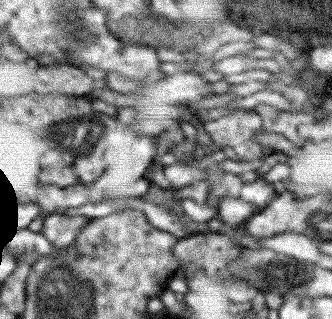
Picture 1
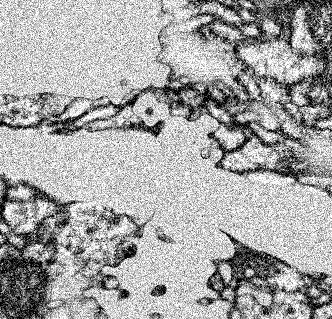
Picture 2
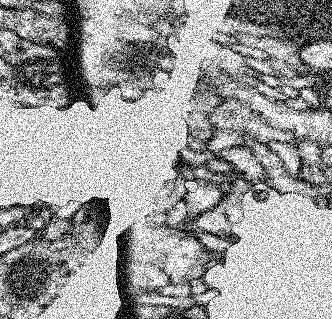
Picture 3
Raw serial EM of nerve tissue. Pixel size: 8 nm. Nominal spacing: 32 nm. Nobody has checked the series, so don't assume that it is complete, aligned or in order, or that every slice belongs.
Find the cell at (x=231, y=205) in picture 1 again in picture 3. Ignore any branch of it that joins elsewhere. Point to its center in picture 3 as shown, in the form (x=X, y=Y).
(x=177, y=214)

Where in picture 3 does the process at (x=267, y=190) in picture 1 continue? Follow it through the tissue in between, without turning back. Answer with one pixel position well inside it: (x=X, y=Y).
(x=200, y=197)

